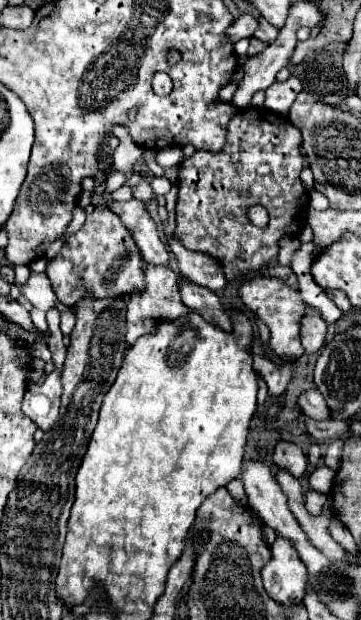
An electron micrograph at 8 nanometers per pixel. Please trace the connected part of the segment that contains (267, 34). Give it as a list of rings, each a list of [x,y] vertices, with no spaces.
[[[257,17],[257,21],[259,21],[259,27],[257,27],[257,31],[253,33],[253,37],[261,39],[261,41],[265,41],[265,43],[273,43],[273,41],[277,39],[279,31],[277,31],[273,25],[269,25],[269,23],[265,21],[265,17]]]

